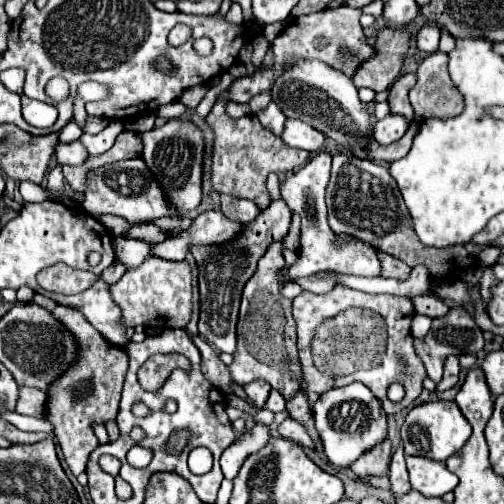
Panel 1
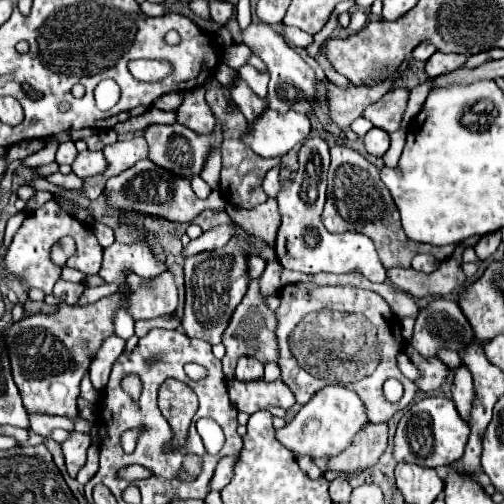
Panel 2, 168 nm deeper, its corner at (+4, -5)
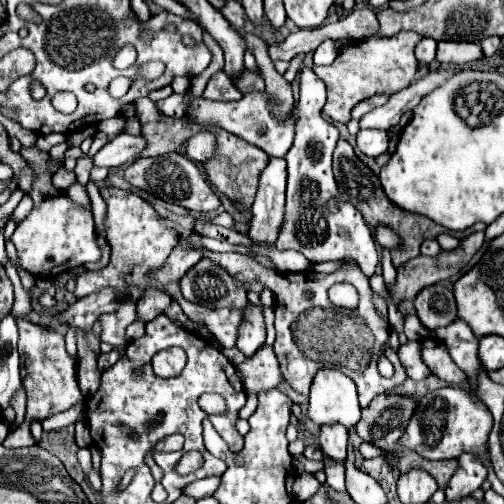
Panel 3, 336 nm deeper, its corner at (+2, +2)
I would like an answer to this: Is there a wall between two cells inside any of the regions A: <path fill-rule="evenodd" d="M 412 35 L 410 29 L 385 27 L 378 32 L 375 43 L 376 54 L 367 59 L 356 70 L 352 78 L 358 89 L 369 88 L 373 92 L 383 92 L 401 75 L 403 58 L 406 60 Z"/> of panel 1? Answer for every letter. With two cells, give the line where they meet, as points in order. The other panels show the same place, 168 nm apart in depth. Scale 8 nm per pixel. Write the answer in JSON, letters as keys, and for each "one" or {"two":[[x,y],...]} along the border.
{"A":"one"}

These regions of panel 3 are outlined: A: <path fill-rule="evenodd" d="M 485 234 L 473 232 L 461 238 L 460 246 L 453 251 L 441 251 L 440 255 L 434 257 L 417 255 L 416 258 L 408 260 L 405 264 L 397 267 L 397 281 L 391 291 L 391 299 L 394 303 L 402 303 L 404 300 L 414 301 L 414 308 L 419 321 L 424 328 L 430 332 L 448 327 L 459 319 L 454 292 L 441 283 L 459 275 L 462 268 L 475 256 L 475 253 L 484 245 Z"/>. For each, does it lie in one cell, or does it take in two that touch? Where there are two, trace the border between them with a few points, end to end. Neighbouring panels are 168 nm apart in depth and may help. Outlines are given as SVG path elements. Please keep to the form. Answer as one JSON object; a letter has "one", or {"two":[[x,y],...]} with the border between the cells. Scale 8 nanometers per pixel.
{"A":{"two":[[440,283],[425,286],[413,298],[414,300]]}}

